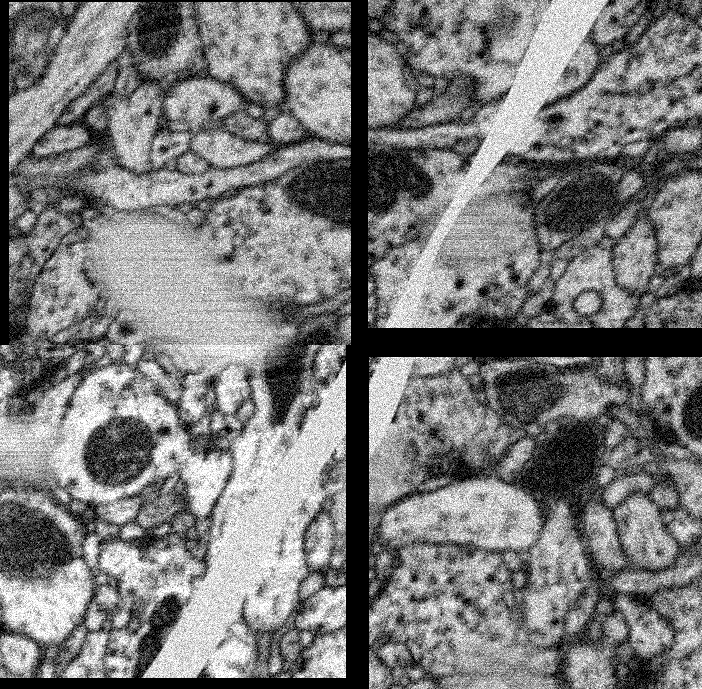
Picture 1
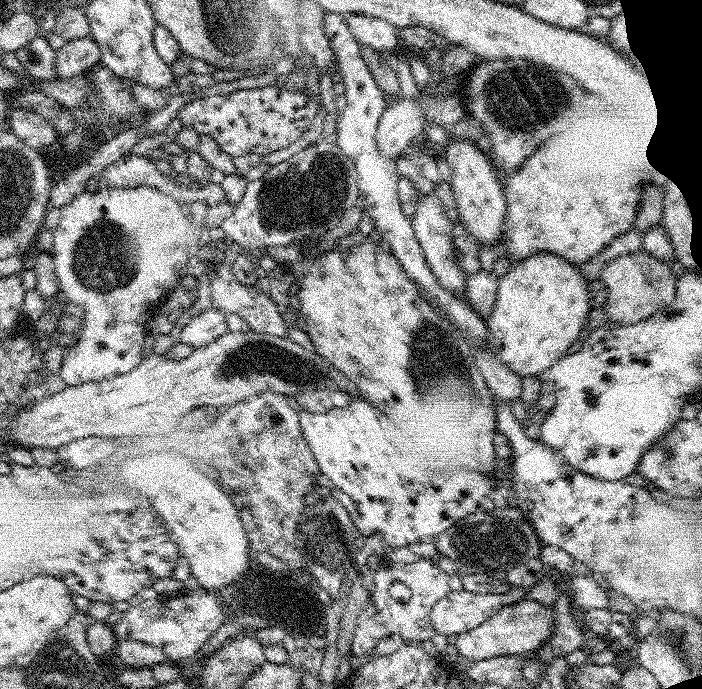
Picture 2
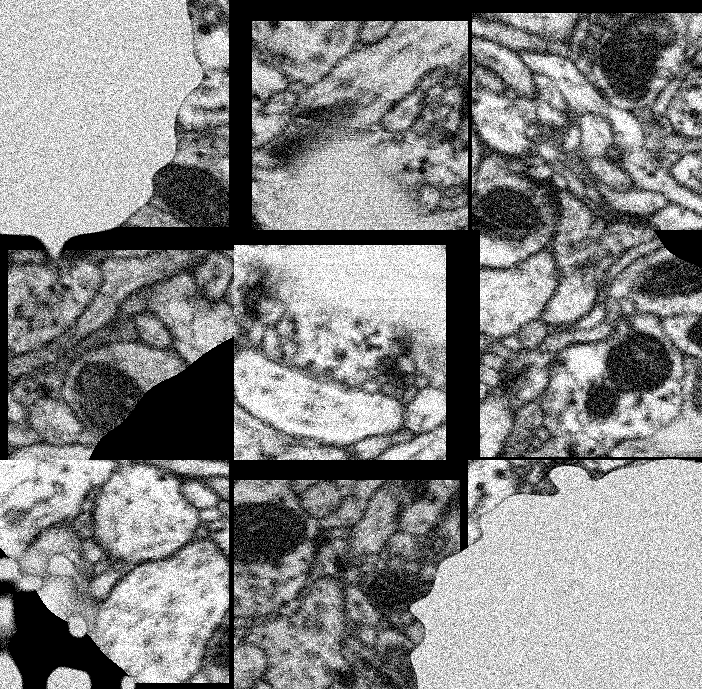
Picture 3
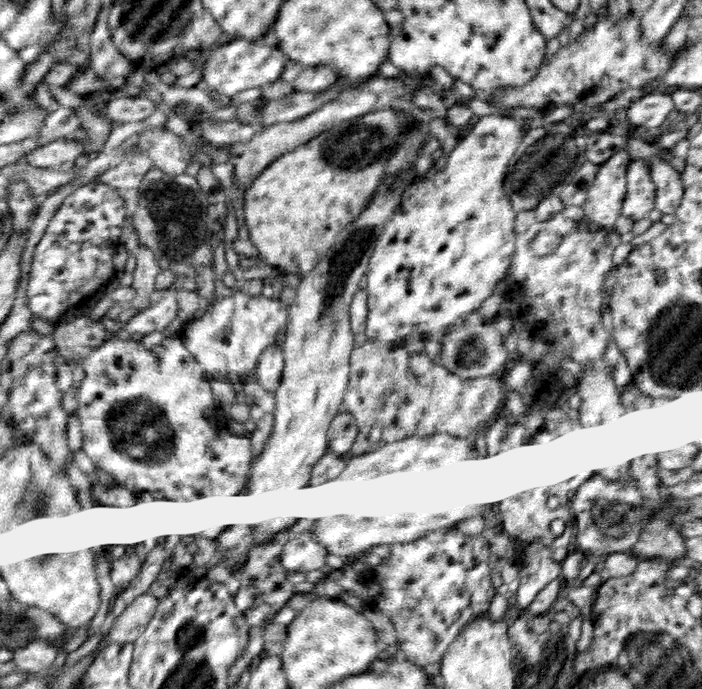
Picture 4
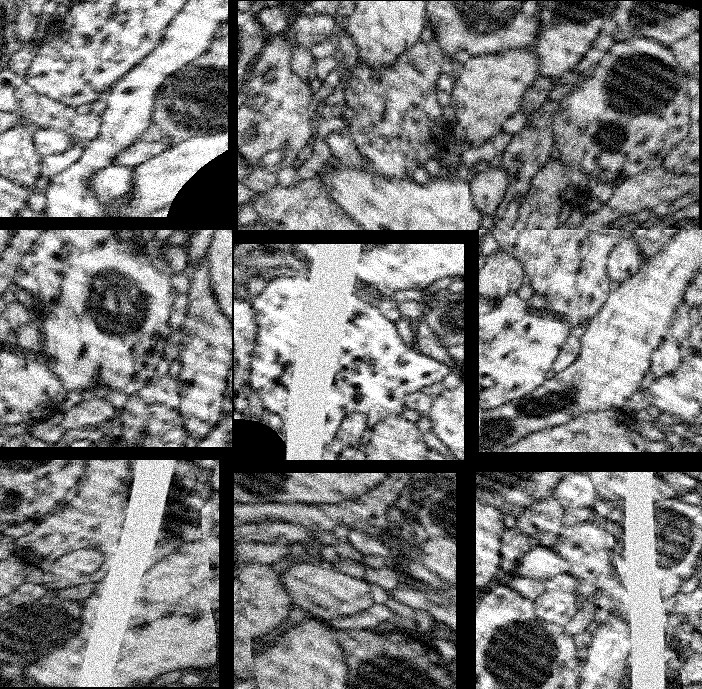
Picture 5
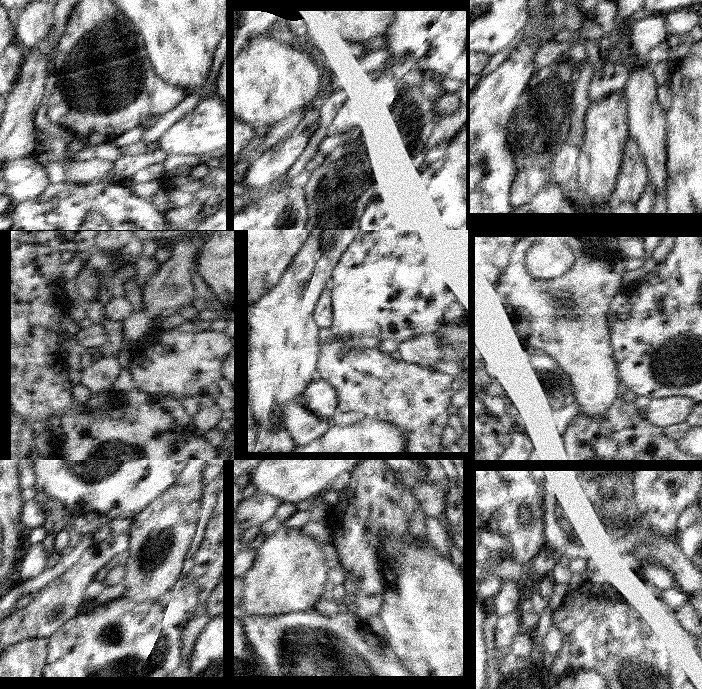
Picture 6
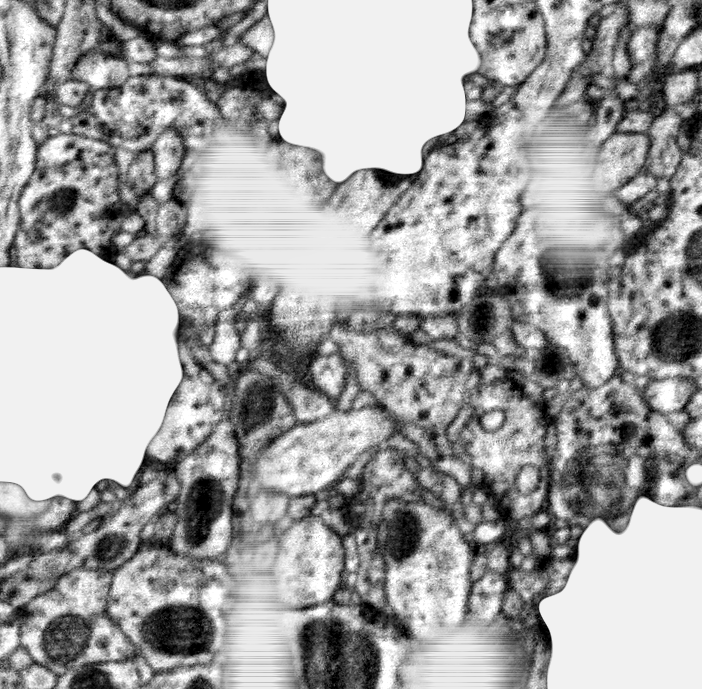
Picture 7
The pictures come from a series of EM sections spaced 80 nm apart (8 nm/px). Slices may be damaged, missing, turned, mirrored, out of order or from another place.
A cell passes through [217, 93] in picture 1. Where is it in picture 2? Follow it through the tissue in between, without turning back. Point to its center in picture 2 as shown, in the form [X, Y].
[477, 189]

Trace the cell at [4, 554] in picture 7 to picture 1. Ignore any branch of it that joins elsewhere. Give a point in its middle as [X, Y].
[20, 655]

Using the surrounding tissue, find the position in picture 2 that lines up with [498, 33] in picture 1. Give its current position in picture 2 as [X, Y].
[619, 417]

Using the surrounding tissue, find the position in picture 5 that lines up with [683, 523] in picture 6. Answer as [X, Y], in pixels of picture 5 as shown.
[582, 509]

